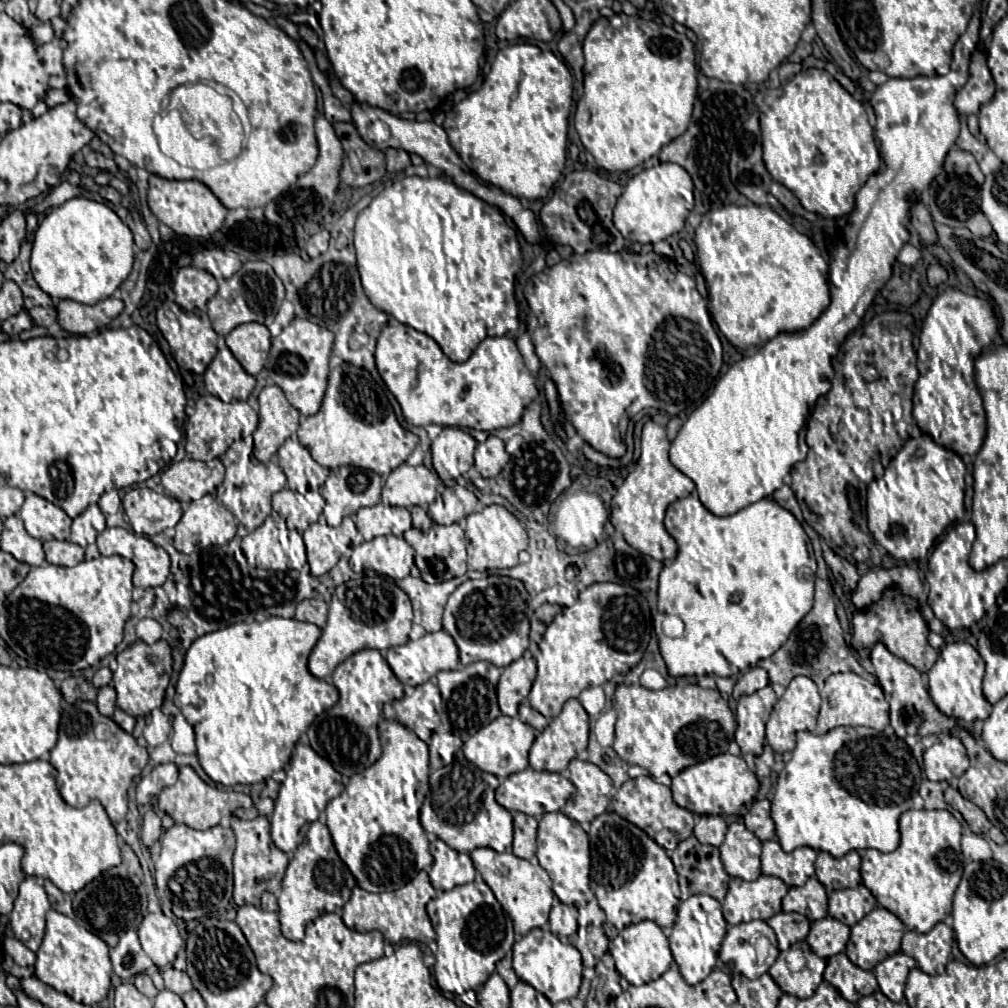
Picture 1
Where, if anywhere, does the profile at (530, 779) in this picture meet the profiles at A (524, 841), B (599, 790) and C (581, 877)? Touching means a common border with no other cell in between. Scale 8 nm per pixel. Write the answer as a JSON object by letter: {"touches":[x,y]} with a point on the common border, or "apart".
{"A":{"touches":[526,814]},"B":{"touches":[572,793]},"C":{"touches":[549,811]}}

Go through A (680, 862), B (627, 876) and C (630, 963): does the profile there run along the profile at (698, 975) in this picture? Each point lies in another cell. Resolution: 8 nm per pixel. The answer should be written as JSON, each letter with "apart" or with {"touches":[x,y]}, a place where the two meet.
{"A":{"touches":[703,893]},"B":{"touches":[676,916]},"C":{"touches":[669,948]}}

